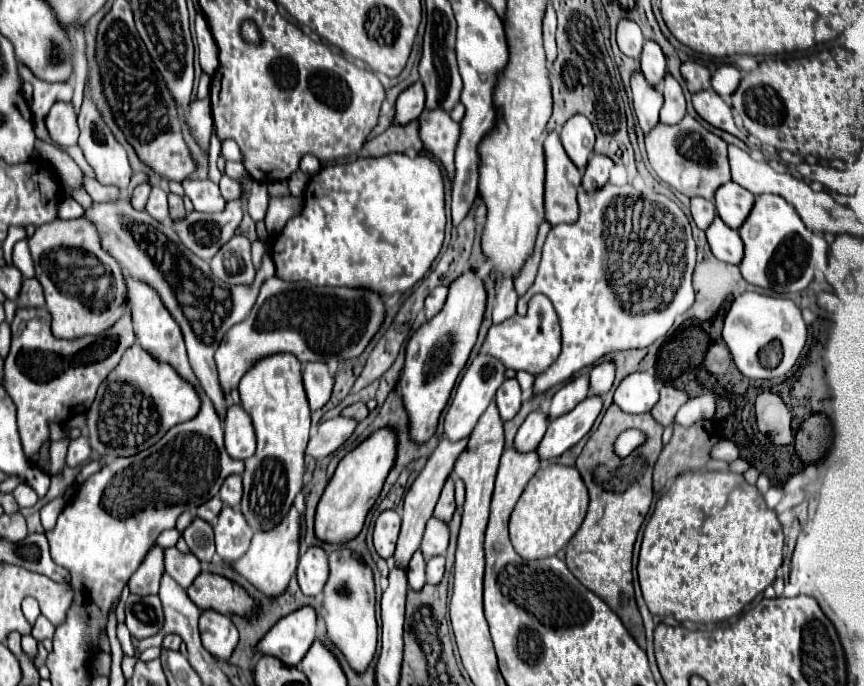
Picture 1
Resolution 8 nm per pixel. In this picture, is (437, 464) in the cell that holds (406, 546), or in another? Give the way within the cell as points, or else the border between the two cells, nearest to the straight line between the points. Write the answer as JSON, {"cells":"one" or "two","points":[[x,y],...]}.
{"cells":"one","points":[[416,504]]}

